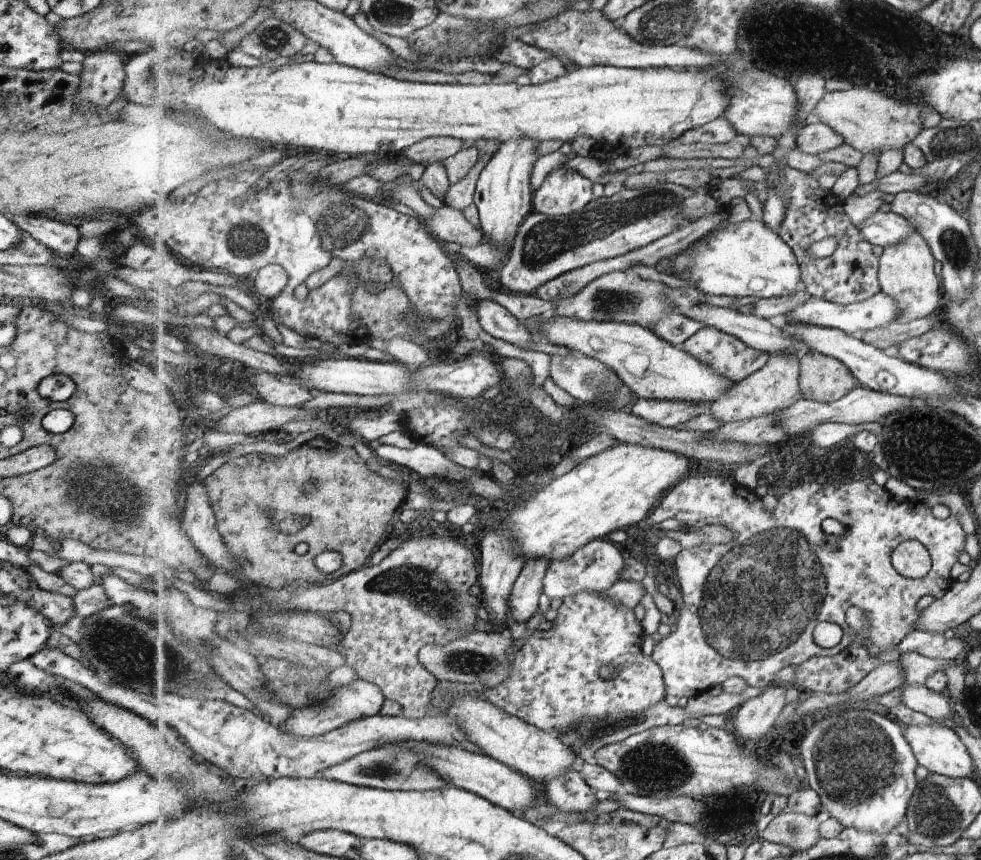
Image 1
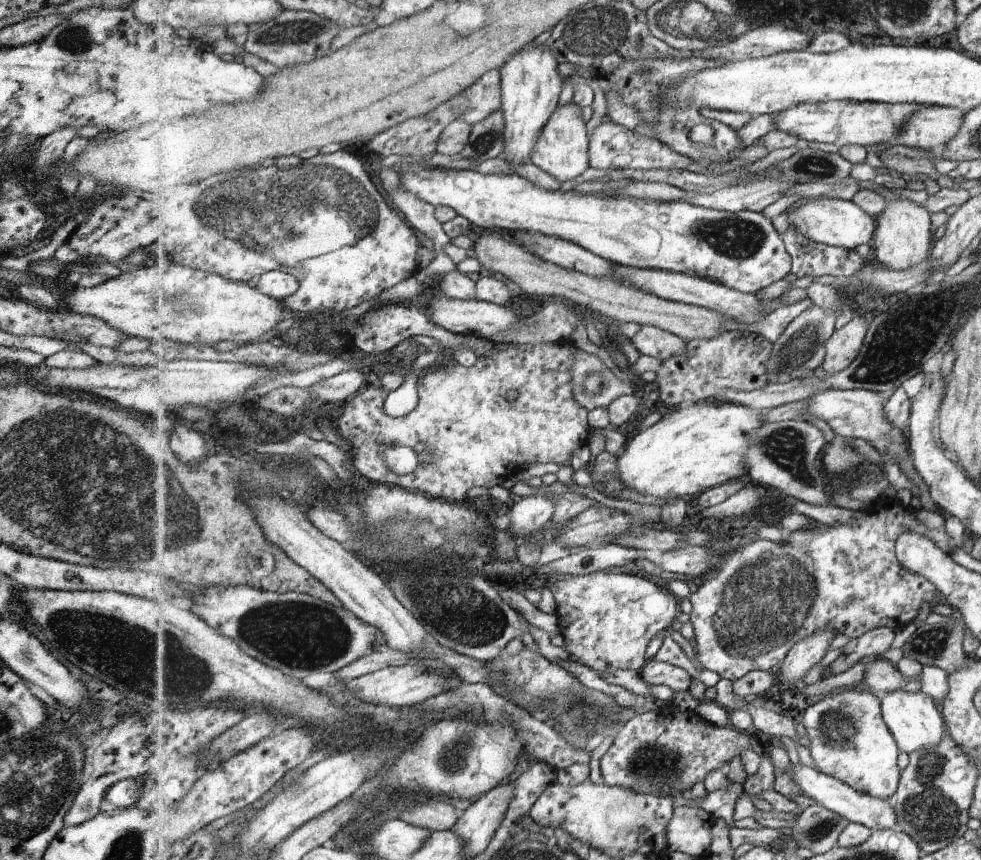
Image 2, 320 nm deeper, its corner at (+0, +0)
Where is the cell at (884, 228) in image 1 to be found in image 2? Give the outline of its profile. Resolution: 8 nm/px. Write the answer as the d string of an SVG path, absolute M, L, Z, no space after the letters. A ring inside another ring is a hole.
M829 197L805 201L789 213L789 218L790 224L795 225L807 238L847 250L853 250L861 244L872 245L877 219L867 214L867 211L861 210L853 201Z

